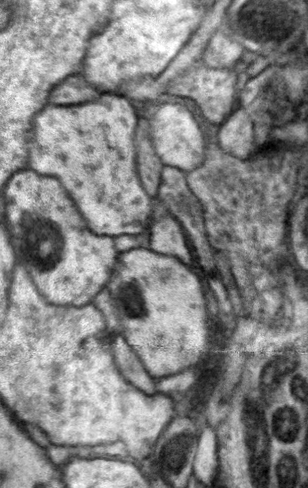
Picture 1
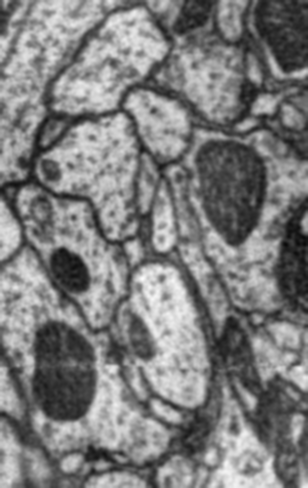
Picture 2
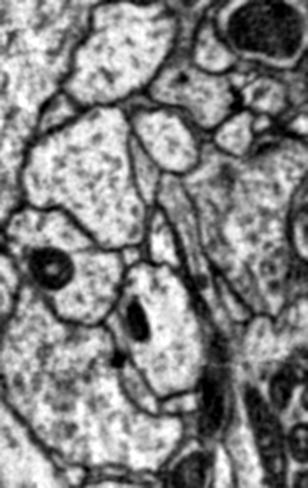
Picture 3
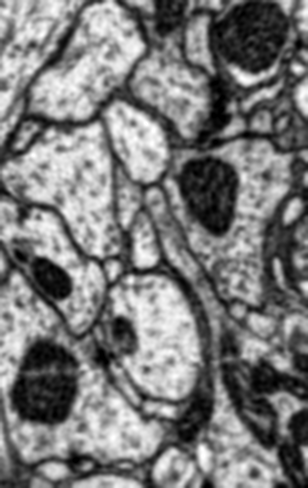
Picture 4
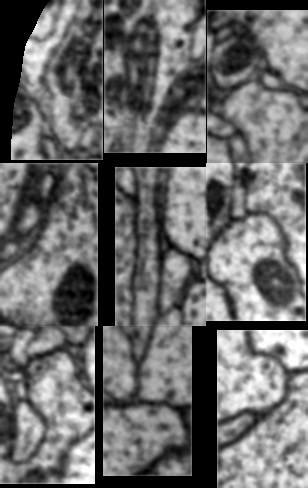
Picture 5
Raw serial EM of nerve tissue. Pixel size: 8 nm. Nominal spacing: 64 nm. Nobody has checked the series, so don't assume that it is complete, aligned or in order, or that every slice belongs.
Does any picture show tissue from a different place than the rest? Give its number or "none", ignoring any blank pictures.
none

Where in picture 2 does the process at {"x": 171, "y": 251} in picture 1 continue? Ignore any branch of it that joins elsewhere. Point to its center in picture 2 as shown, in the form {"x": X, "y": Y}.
{"x": 163, "y": 237}

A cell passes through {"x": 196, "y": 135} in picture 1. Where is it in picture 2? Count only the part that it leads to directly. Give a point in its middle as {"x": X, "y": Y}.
{"x": 164, "y": 127}

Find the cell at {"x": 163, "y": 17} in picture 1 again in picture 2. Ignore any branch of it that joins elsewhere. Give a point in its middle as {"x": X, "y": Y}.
{"x": 130, "y": 46}

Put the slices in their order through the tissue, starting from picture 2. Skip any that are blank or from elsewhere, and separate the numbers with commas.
2, 4, 5, 3, 1

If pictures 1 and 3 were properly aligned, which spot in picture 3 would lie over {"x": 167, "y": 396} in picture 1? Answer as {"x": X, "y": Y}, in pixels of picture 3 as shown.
{"x": 174, "y": 414}

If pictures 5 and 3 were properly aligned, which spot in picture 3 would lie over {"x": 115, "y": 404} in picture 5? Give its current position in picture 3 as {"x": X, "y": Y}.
{"x": 134, "y": 93}

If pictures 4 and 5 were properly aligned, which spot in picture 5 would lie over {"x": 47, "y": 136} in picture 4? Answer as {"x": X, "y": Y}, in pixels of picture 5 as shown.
{"x": 222, "y": 414}

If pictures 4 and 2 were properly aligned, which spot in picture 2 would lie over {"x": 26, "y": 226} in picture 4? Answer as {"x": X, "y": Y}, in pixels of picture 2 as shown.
{"x": 49, "y": 215}

